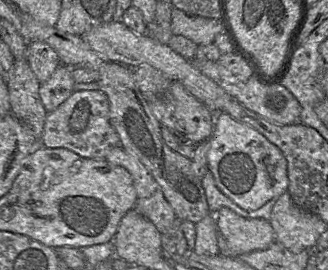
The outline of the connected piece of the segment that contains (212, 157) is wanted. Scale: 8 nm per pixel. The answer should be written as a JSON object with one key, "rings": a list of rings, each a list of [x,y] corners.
{"rings":[[[224,112],[216,113],[214,130],[208,139],[207,161],[209,172],[213,175],[216,186],[239,207],[255,211],[268,201],[278,198],[287,192],[287,160],[281,150],[271,143],[260,132],[241,123]]]}

